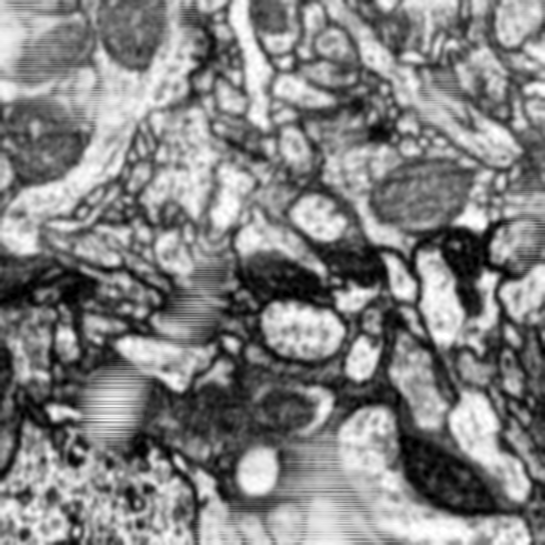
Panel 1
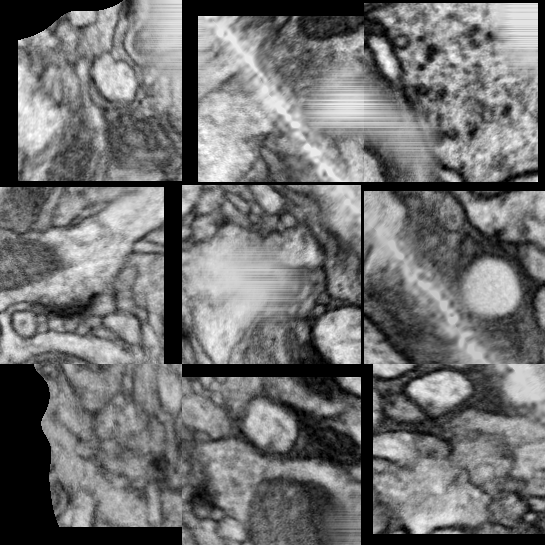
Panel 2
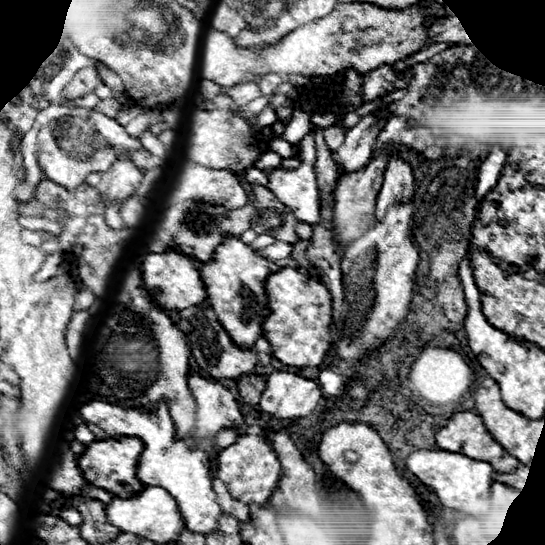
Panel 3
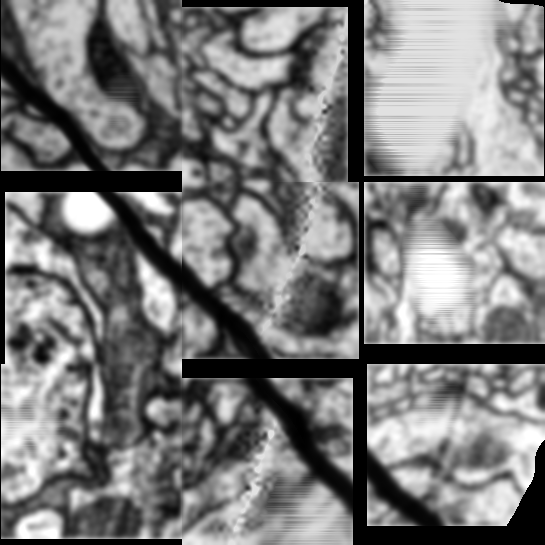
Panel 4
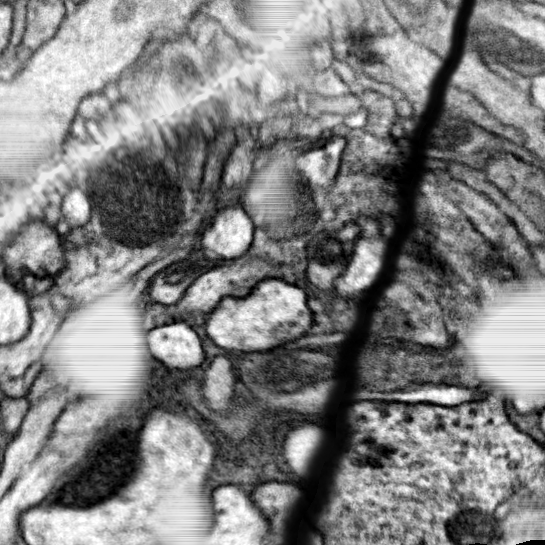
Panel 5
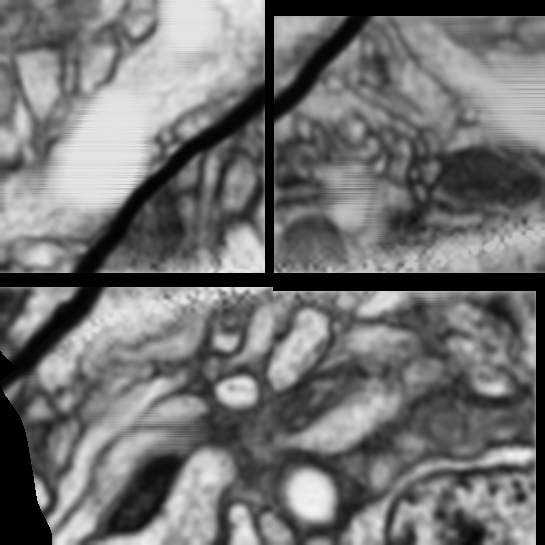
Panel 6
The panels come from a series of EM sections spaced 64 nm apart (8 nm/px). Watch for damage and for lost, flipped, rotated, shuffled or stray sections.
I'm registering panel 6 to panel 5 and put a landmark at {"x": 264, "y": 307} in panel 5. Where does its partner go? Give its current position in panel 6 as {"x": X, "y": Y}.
{"x": 299, "y": 340}

